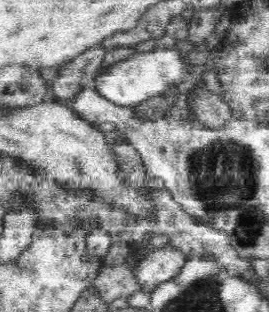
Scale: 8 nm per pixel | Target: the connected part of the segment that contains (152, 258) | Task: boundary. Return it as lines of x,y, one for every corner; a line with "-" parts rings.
171,246
148,252
144,259
135,262
138,290
151,295
162,283
178,276
187,258

